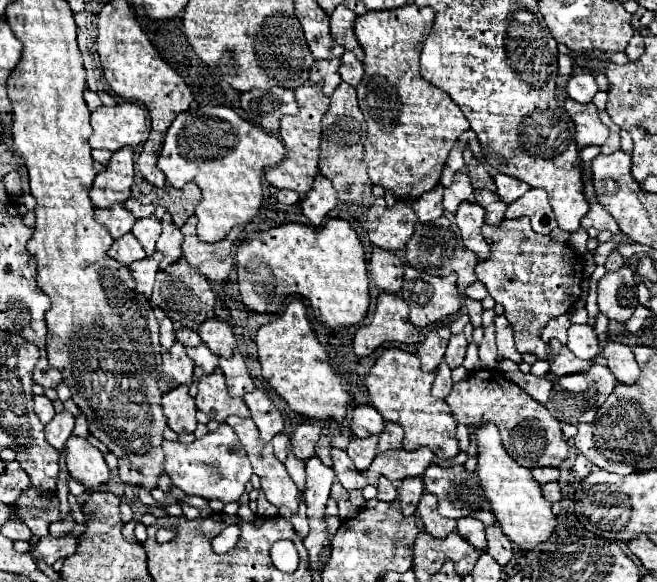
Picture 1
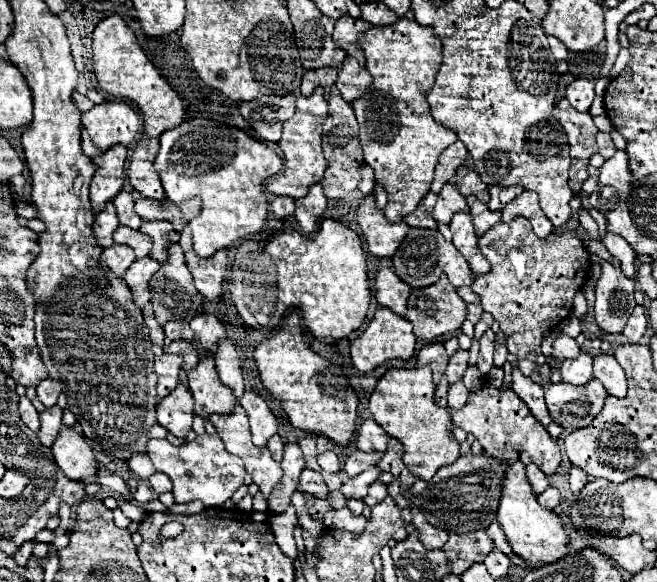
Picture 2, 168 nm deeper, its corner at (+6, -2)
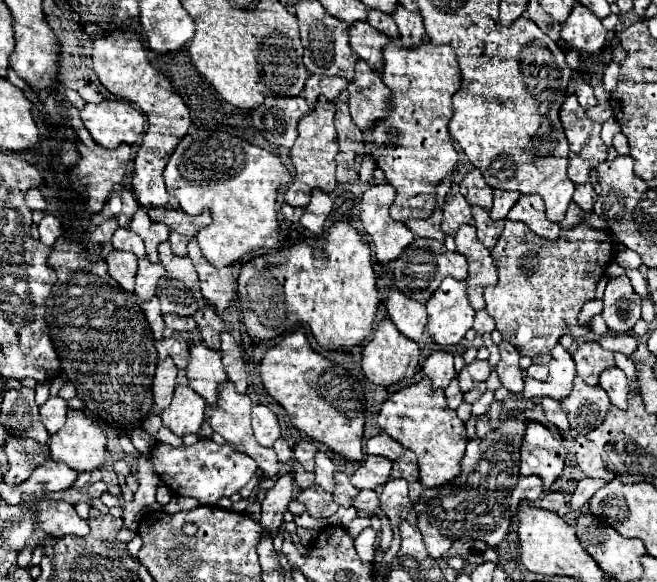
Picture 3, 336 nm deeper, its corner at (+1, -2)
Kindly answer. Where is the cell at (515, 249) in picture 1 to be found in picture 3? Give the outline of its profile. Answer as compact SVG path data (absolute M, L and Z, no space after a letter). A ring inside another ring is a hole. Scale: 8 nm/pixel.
M506 220L502 236L492 250L494 266L498 272L498 284L484 290L486 310L496 320L496 330L502 334L506 342L516 346L520 356L532 358L534 364L548 364L550 350L556 346L560 336L570 334L572 338L586 336L590 332L588 324L578 322L578 314L588 300L596 298L596 284L602 278L602 270L614 260L614 236L608 230L596 230L588 222L578 222L571 230L562 231L558 240L546 240L534 234L522 222ZM526 282L534 282L540 288L526 288Z

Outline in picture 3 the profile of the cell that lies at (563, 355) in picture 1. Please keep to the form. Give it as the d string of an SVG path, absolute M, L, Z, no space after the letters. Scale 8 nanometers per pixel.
M582 342L572 358L576 362L578 376L590 386L596 386L600 374L614 366L614 352L604 350L598 342Z

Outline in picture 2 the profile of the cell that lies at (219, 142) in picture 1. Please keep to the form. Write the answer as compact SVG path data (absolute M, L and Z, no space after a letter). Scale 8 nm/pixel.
M207 118L185 120L177 128L163 132L161 150L153 164L171 202L181 204L187 198L201 196L203 210L189 222L193 230L193 250L201 258L209 258L235 240L265 228L265 178L283 168L283 160L265 142L247 136L239 128L221 126Z

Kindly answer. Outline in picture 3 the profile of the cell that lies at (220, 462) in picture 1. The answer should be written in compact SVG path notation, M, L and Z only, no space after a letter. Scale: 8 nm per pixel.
M200 438L196 444L180 448L158 442L150 452L150 460L154 464L154 472L166 486L172 488L174 494L192 496L204 506L214 506L220 498L236 494L256 474L258 468L250 456L234 452L228 444L220 446L210 438Z

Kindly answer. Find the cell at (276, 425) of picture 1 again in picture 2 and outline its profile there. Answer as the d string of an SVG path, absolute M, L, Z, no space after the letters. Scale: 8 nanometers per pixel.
M245 392L239 398L239 404L245 408L251 424L251 434L253 434L253 444L255 446L265 446L267 440L277 432L277 420L265 400L255 394L255 392Z

